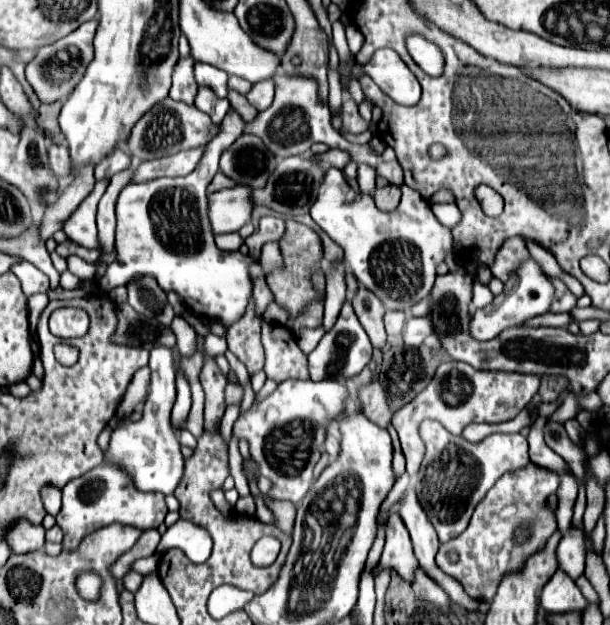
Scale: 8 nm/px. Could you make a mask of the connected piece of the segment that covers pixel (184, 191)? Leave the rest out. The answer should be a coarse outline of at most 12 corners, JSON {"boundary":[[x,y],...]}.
{"boundary":[[229,109],[189,175],[129,183],[103,291],[153,277],[225,329],[255,259],[215,245],[205,195]]}

